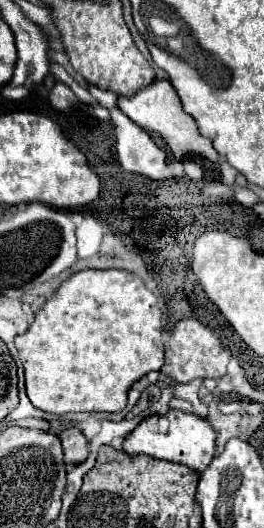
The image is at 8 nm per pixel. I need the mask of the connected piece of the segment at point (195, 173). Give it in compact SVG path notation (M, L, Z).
M184 161L184 171L192 181L202 181L204 179L204 171L200 164L194 161Z

